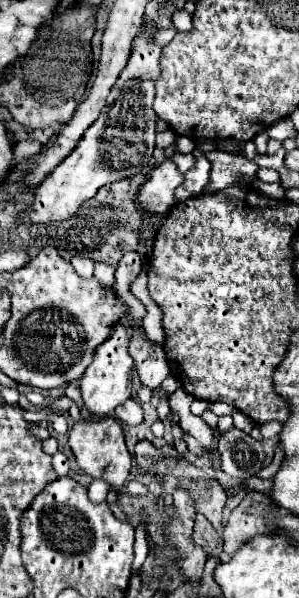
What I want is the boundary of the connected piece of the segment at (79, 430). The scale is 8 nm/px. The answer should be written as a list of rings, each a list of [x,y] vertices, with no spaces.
[[[104,417],[98,421],[84,421],[84,419],[76,421],[70,431],[70,447],[84,473],[92,475],[94,479],[106,481],[110,487],[122,493],[124,481],[130,475],[130,453],[124,443],[124,431],[122,431],[120,419]]]

